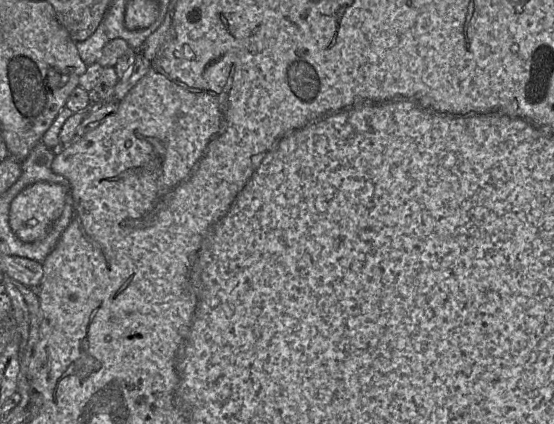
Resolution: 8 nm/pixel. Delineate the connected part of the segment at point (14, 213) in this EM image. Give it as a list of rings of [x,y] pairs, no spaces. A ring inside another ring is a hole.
[[[36,182],[23,189],[12,200],[9,226],[25,243],[44,238],[61,216],[66,200],[66,189],[60,184]]]

